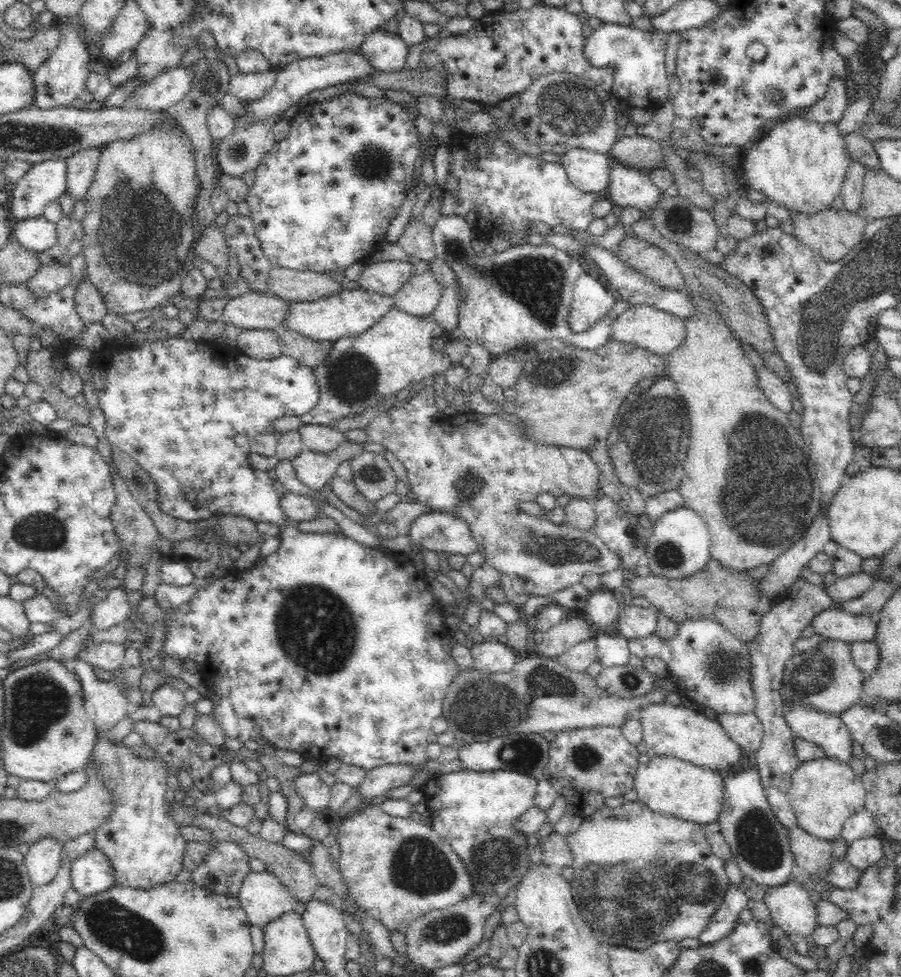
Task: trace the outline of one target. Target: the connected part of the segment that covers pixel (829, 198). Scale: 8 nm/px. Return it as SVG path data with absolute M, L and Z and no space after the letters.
M802 113L778 121L766 136L761 136L752 148L746 150L744 178L747 187L764 194L767 200L787 208L796 214L816 214L830 207L832 201L841 193L851 158L845 149L844 135L838 131L836 123L812 123Z

